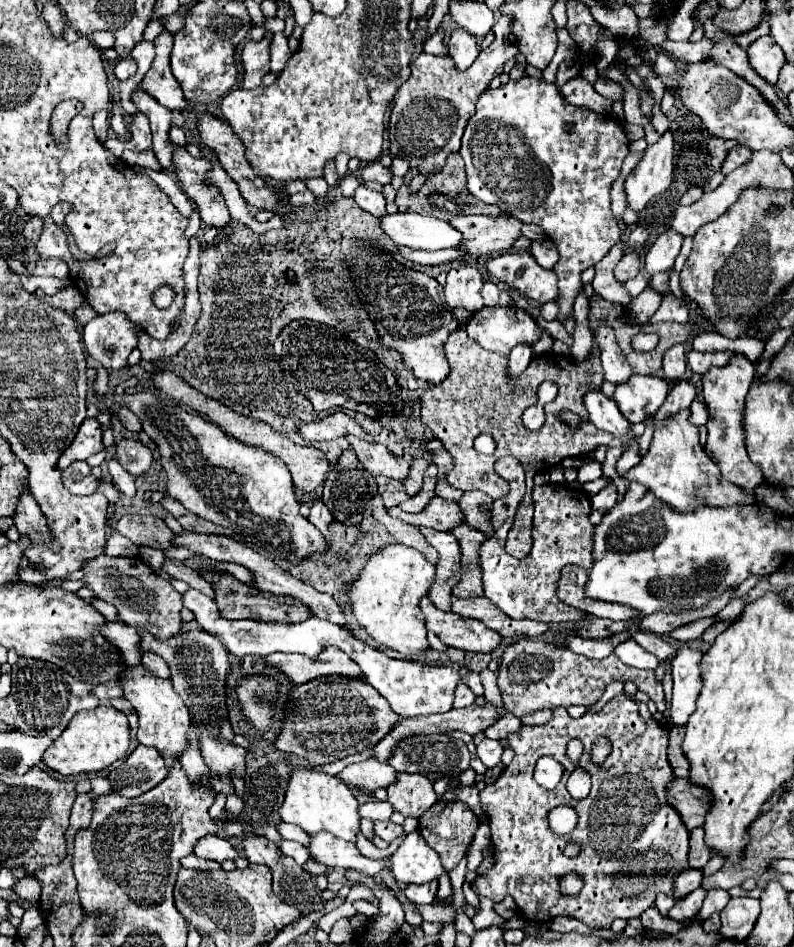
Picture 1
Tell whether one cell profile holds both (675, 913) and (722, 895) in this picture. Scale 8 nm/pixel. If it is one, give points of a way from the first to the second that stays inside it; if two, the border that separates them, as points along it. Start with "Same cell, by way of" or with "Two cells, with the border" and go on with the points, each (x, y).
Two cells, with the border (694, 920), (695, 917), (698, 915), (698, 912), (700, 911), (702, 904), (704, 903), (707, 892)

